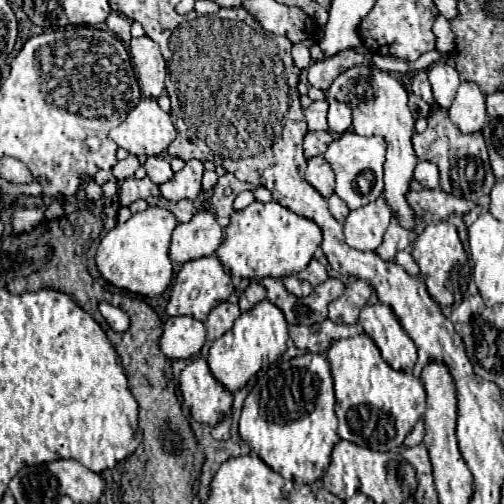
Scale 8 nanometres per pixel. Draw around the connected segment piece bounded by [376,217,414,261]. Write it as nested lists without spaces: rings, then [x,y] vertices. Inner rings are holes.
[[[394,217],[390,227],[388,227],[388,231],[386,231],[386,235],[384,235],[382,245],[376,249],[376,255],[382,257],[384,261],[394,261],[396,253],[406,249],[406,247],[410,247],[412,241],[414,241],[414,233],[406,231],[404,227],[400,227],[396,217]]]

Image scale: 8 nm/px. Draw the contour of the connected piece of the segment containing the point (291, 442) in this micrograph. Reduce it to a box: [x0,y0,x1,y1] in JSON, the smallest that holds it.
[240,353,340,483]

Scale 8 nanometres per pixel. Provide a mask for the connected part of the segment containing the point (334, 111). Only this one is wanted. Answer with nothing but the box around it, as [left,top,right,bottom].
[328,99,352,133]

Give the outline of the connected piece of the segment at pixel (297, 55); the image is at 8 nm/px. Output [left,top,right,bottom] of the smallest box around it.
[292,45,312,69]

